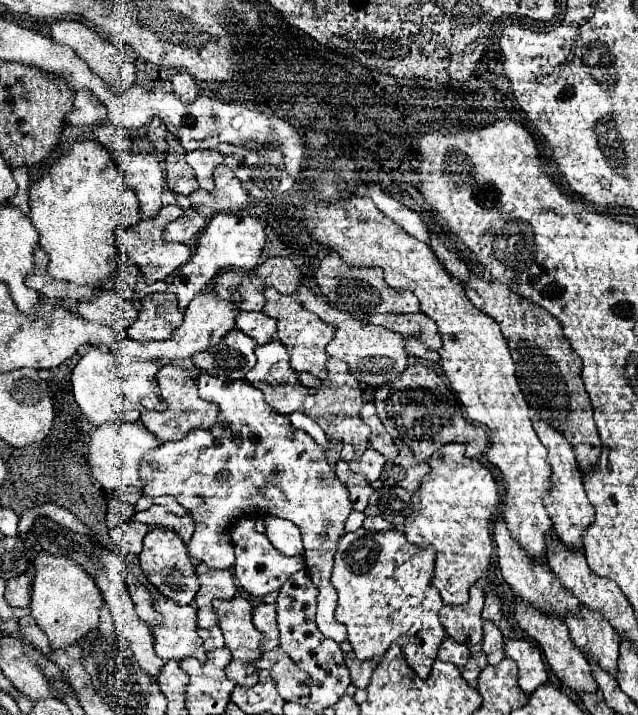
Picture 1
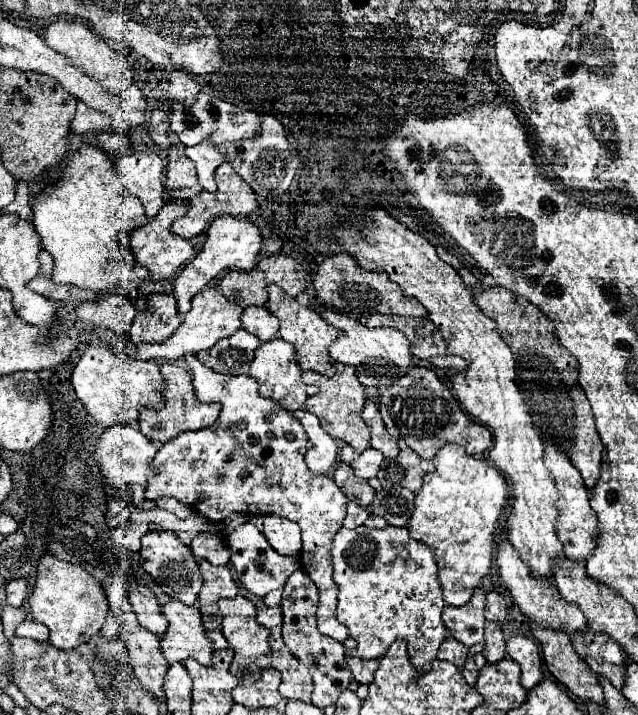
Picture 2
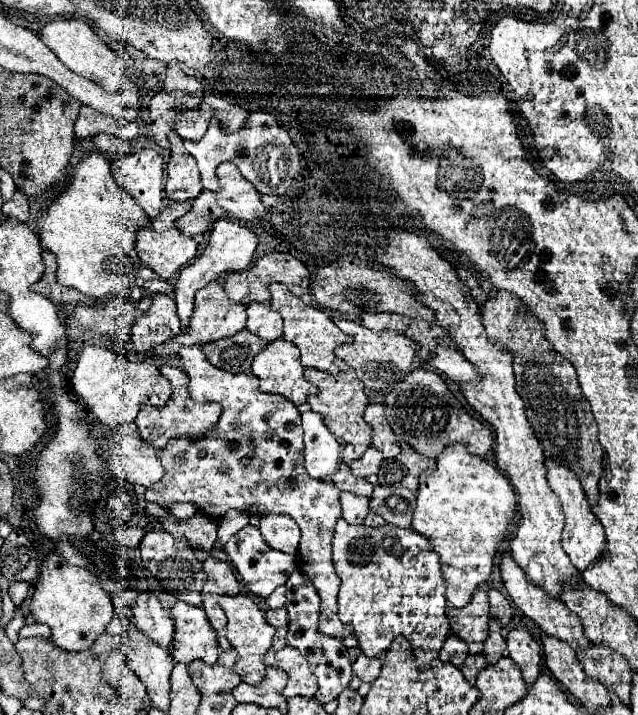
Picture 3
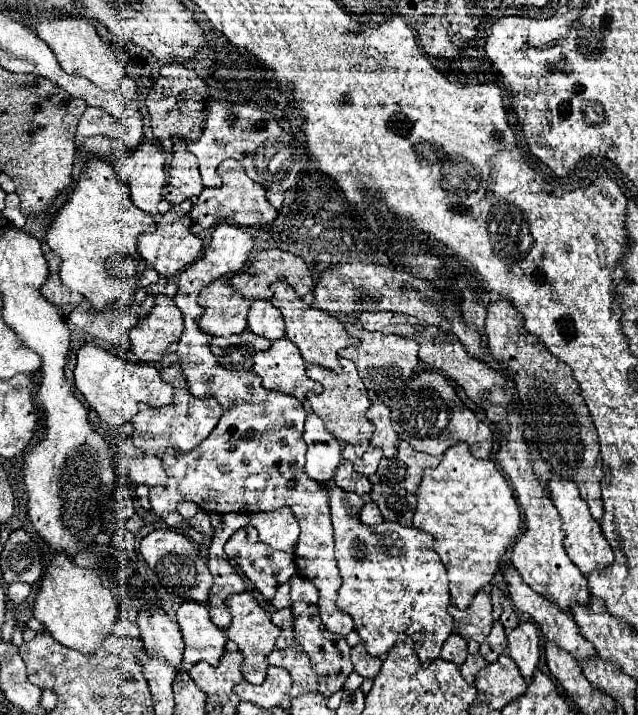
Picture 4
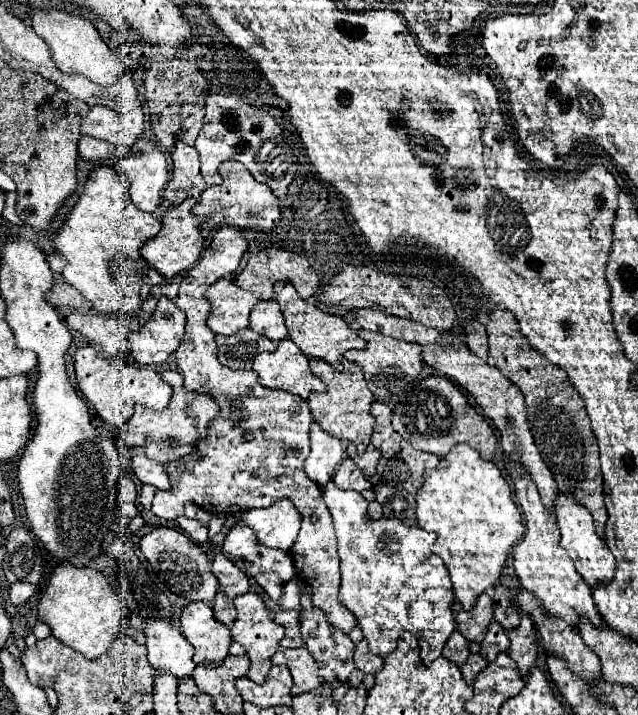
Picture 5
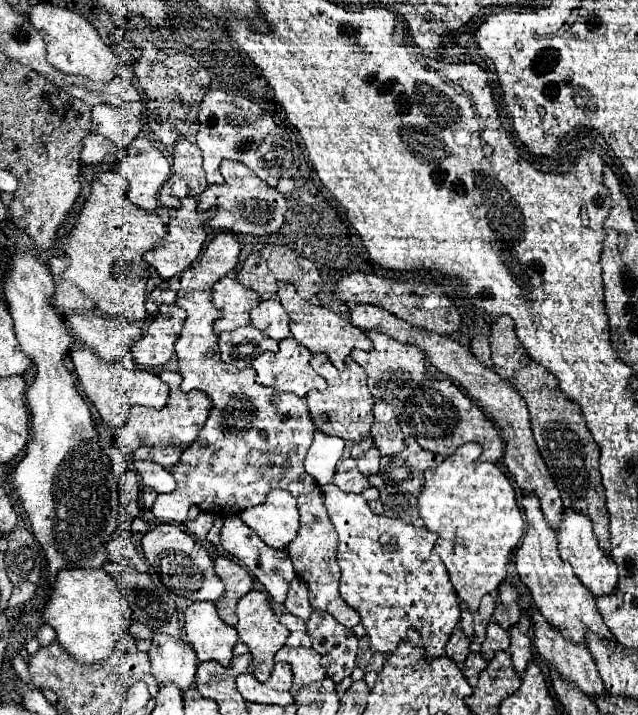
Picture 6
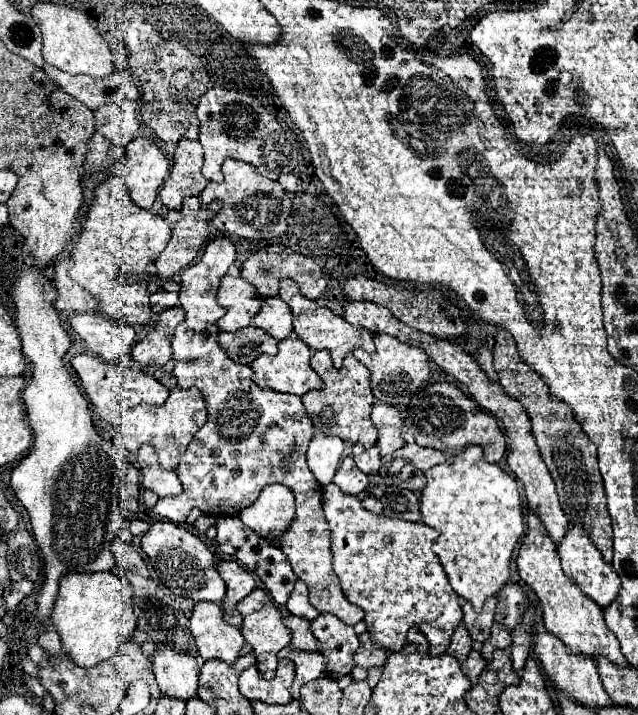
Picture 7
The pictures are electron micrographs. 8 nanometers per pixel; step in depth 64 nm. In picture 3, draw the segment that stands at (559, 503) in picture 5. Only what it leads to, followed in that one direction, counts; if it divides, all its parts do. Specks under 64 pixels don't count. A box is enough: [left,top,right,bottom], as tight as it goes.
[546,458,606,570]

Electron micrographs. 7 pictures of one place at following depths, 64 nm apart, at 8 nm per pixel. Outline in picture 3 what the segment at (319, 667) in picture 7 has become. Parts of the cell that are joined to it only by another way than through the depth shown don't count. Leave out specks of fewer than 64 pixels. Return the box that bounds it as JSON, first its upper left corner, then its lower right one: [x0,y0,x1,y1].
[262,646,318,698]

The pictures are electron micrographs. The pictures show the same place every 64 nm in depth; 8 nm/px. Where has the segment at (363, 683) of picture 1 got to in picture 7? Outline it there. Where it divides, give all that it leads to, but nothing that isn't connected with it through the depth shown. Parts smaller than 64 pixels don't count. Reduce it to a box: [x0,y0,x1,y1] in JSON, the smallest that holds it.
[354,632,388,670]

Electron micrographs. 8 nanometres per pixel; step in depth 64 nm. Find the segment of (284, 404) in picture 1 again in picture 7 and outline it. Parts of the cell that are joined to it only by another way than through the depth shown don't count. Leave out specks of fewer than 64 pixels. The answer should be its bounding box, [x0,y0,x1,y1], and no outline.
[250,338,324,396]

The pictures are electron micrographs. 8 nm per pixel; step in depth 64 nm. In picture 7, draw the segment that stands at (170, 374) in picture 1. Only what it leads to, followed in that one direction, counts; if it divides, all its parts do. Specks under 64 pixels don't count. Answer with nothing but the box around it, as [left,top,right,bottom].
[114,388,206,470]

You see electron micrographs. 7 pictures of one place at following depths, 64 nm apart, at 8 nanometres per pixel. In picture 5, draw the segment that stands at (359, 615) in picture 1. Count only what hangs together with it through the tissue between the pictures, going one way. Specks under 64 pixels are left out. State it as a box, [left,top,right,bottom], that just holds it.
[324,482,456,666]

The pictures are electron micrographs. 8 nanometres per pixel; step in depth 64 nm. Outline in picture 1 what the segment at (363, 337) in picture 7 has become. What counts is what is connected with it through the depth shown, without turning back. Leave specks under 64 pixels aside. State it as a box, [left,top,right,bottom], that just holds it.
[264,288,334,380]

